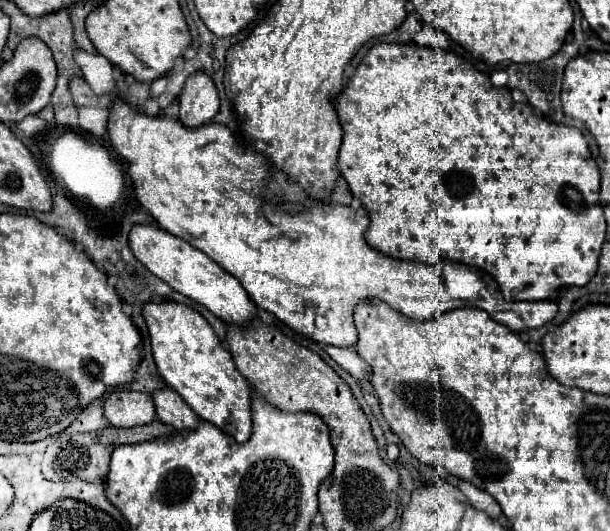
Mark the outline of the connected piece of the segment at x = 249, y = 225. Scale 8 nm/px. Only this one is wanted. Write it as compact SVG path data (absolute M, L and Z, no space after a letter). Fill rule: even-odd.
M117 97L109 105L107 137L133 181L133 195L137 203L151 213L161 229L185 239L189 245L209 255L243 285L243 289L261 309L273 313L279 321L321 345L351 347L357 341L353 309L359 301L369 297L377 297L401 311L403 315L419 321L433 319L445 311L471 305L485 309L493 319L499 319L499 323L507 325L517 333L549 323L559 311L559 305L549 299L507 303L501 295L497 295L495 289L491 289L489 283L485 283L475 301L451 299L445 291L439 265L403 261L373 249L365 241L369 217L357 217L357 213L345 205L333 205L329 201L317 205L309 201L305 193L297 189L297 185L287 183L285 179L279 181L275 173L271 173L267 159L257 155L247 141L243 141L241 145L241 141L231 133L227 125L209 123L197 129L189 129L173 117L145 115L143 111L133 109L123 97ZM277 197L285 197L287 201L299 201L307 207L307 211L297 215L281 213L273 207L273 203L269 203L277 201Z

